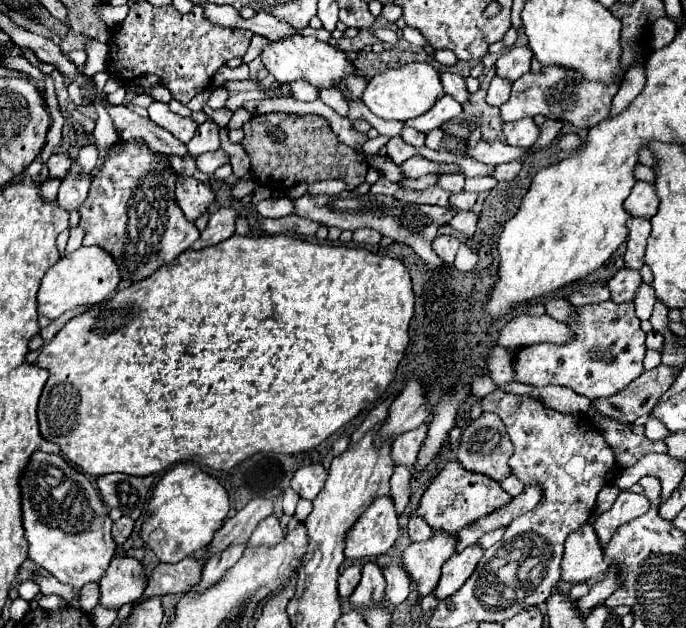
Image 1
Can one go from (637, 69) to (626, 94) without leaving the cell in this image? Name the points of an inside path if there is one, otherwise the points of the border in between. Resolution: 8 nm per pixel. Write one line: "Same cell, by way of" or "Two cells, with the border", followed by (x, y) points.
Same cell, by way of (637, 83)

